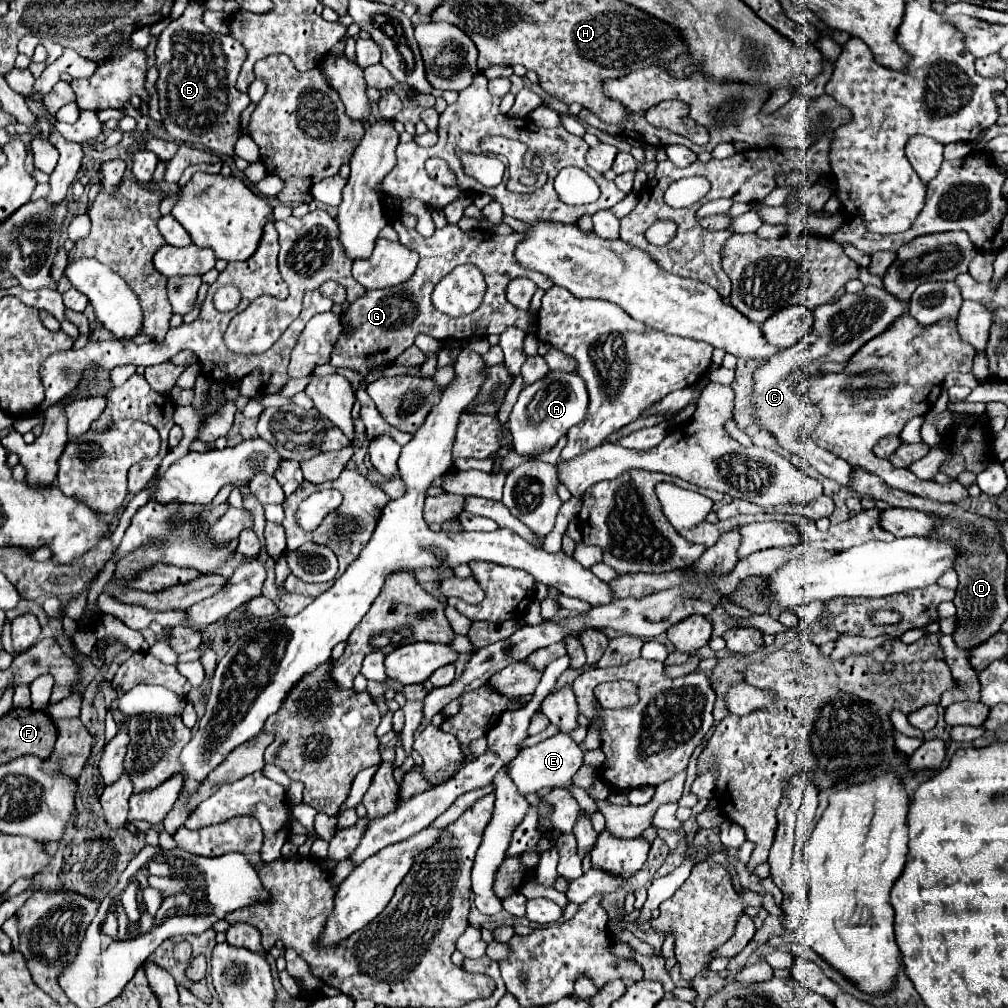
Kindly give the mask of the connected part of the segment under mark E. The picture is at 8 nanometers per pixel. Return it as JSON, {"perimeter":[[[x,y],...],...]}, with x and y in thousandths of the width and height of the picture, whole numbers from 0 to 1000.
{"perimeter":[[[551,728],[531,740],[519,742],[507,756],[505,756],[505,772],[509,774],[509,778],[513,780],[513,784],[517,786],[517,790],[523,788],[533,788],[539,782],[568,782],[568,770],[572,768],[572,764],[578,760],[578,746],[576,742],[568,736],[568,732],[564,728]]]}

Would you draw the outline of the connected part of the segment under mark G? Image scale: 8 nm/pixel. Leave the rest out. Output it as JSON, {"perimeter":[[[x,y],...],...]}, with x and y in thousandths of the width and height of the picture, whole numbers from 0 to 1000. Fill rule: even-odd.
{"perimeter":[[[386,210],[386,216],[388,216],[388,224],[396,232],[396,240],[416,252],[416,264],[402,282],[396,282],[390,286],[380,286],[380,288],[366,288],[362,294],[354,296],[346,304],[348,323],[352,329],[348,335],[334,335],[334,341],[330,341],[330,349],[328,349],[328,363],[346,365],[346,367],[352,367],[358,371],[358,385],[354,387],[354,397],[358,399],[358,417],[364,425],[364,437],[368,438],[374,433],[384,431],[384,433],[390,433],[390,437],[396,442],[402,442],[410,433],[402,431],[382,419],[382,415],[374,409],[374,403],[370,401],[368,393],[364,391],[364,383],[382,373],[382,367],[388,361],[392,361],[392,357],[398,353],[398,349],[402,345],[406,345],[410,341],[410,335],[414,331],[424,331],[432,337],[459,339],[459,337],[465,337],[471,333],[481,335],[485,331],[497,331],[505,323],[515,323],[521,329],[525,329],[525,312],[515,306],[509,306],[509,302],[503,300],[501,286],[509,276],[521,276],[521,274],[539,288],[545,288],[549,284],[549,280],[541,272],[523,268],[513,262],[513,258],[509,256],[511,242],[517,238],[517,234],[513,234],[513,232],[505,232],[505,234],[489,232],[487,234],[479,228],[459,230],[455,224],[441,224],[439,228],[434,228],[428,236],[418,236],[412,228],[404,228],[396,220],[394,212]],[[465,260],[471,262],[479,270],[481,280],[483,280],[483,294],[477,300],[475,308],[471,308],[469,312],[459,313],[459,315],[447,315],[447,313],[432,308],[426,294],[428,294],[432,282],[436,280],[436,276],[439,276],[451,264],[465,262]]]}

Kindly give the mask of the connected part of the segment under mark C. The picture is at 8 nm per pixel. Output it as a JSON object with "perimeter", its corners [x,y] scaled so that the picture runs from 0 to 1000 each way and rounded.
{"perimeter":[[[860,284],[854,292],[836,292],[830,300],[816,302],[809,306],[809,323],[807,327],[793,337],[783,347],[771,349],[771,353],[765,353],[757,363],[753,363],[747,371],[747,417],[753,425],[765,429],[775,444],[783,446],[785,450],[793,450],[799,454],[811,468],[814,468],[818,474],[828,476],[832,482],[842,480],[844,462],[834,456],[832,452],[816,446],[809,438],[799,437],[795,431],[799,425],[811,425],[814,419],[814,407],[801,395],[791,391],[791,381],[797,375],[813,377],[818,369],[814,367],[820,359],[838,361],[850,349],[856,341],[860,341],[864,335],[874,331],[878,325],[882,325],[884,319],[888,319],[894,312],[900,310],[900,302],[892,300],[890,296],[882,294],[880,288]]]}

